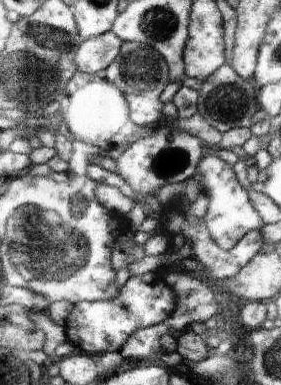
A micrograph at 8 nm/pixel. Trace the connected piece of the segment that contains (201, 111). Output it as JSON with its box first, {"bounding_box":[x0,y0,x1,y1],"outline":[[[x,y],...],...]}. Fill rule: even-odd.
{"bounding_box":[197,65,260,133],"outline":[[[230,65],[221,66],[211,78],[203,81],[202,88],[197,91],[197,113],[220,133],[233,128],[250,128],[253,125],[253,117],[259,109],[260,104],[256,84],[252,79],[239,77]]]}

